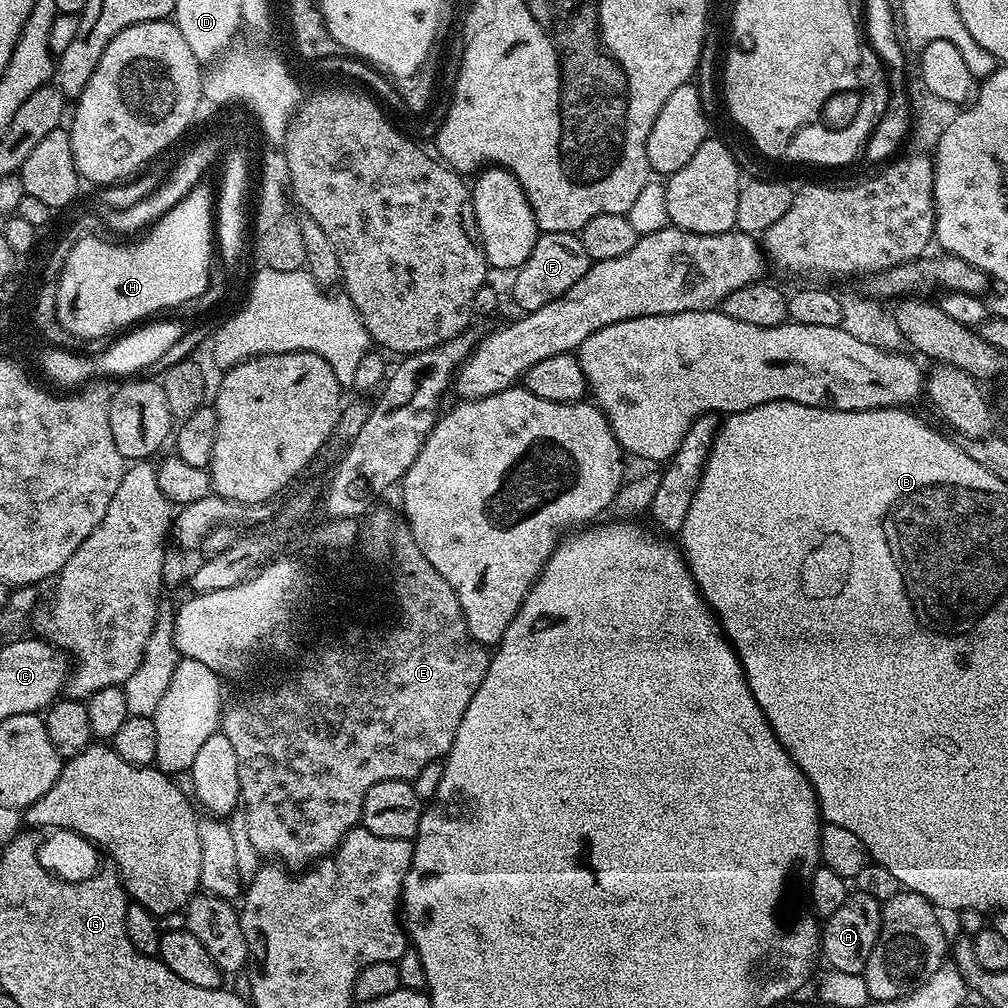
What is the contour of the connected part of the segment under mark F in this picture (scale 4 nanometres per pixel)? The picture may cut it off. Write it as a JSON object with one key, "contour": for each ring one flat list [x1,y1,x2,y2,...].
{"contour":[[541,232,534,242,534,250,530,250,530,258,526,258,513,275,516,277,512,280,512,296,520,307,519,311,533,312,546,306,546,302,554,302,554,298,566,294,566,290,570,290,570,286,574,286,574,282,578,282,593,263,577,233]]}

